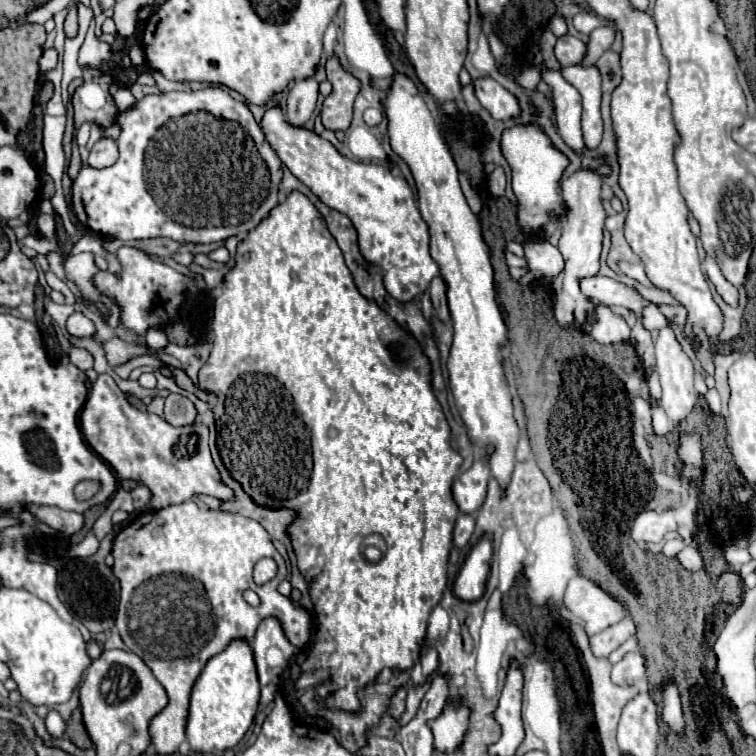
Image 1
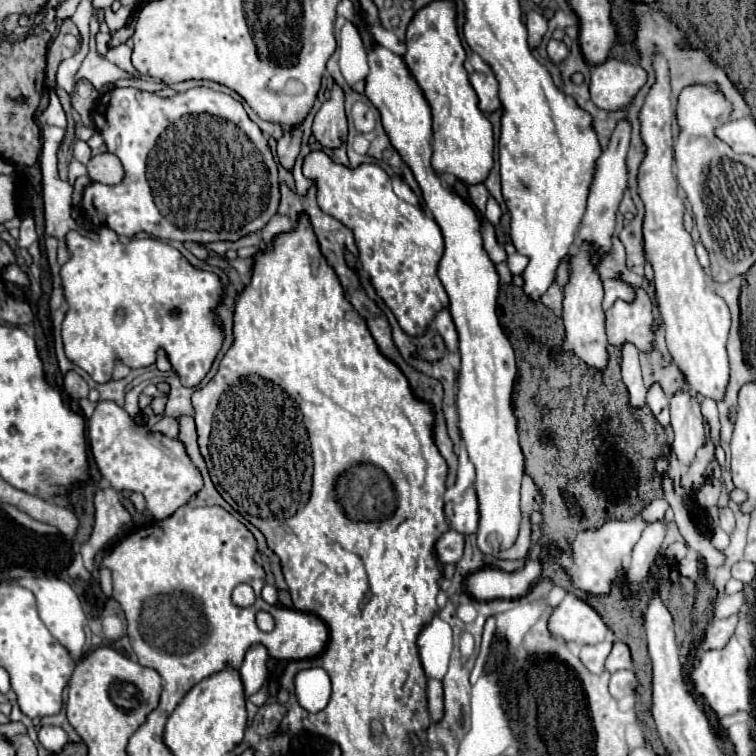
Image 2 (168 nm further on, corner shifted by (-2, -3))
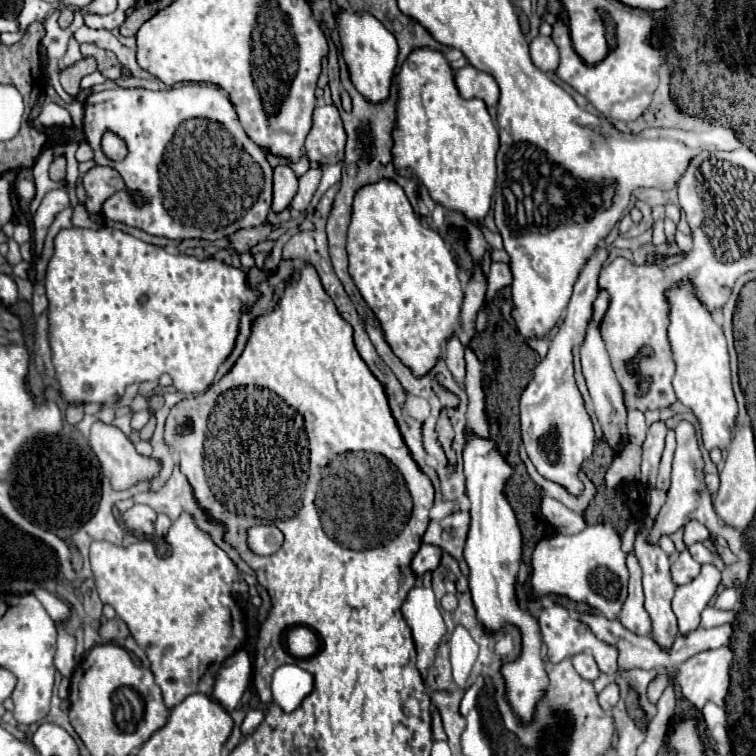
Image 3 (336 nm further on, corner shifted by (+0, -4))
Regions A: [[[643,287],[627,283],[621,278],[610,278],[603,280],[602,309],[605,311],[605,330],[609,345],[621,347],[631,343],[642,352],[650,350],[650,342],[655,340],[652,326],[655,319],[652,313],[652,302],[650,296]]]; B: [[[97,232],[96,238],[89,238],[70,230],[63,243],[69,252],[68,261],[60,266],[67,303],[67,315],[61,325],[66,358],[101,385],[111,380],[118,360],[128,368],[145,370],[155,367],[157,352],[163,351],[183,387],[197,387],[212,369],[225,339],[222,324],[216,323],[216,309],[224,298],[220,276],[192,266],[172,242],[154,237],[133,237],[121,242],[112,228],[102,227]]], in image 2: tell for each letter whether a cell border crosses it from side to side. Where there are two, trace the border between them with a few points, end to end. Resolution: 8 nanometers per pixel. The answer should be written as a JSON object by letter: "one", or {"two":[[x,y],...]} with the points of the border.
{"A":{"two":[[631,284],[633,297],[629,301],[619,298],[605,311]]},"B":"one"}

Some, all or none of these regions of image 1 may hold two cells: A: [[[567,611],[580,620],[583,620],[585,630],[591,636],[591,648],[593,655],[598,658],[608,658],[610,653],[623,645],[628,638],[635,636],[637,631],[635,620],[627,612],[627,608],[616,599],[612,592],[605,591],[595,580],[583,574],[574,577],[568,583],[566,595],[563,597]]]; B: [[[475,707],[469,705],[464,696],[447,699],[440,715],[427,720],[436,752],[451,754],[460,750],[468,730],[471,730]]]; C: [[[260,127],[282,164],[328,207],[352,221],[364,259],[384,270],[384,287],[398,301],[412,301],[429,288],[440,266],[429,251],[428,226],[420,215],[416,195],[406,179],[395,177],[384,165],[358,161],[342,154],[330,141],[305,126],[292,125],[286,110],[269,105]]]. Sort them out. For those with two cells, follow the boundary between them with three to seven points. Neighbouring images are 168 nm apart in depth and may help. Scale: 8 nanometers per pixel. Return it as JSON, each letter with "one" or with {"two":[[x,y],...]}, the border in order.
{"A":{"two":[[628,613],[617,622],[591,636]]},"B":"one","C":"one"}

